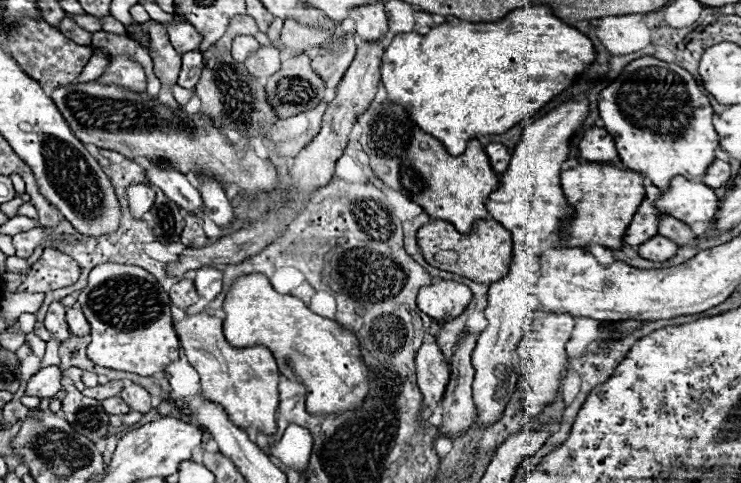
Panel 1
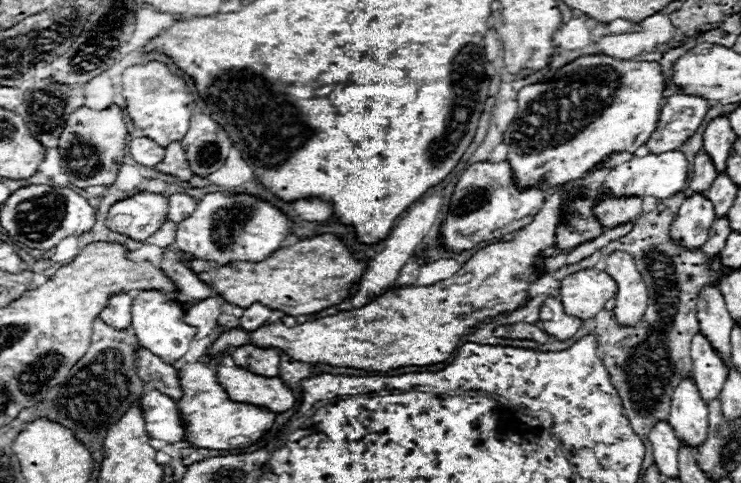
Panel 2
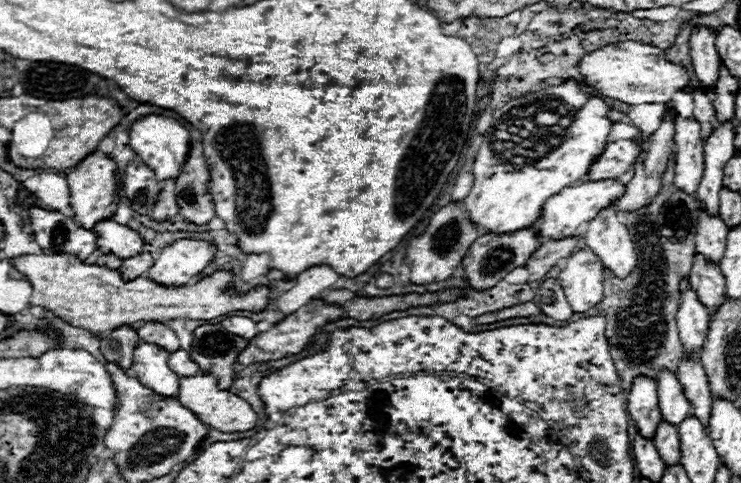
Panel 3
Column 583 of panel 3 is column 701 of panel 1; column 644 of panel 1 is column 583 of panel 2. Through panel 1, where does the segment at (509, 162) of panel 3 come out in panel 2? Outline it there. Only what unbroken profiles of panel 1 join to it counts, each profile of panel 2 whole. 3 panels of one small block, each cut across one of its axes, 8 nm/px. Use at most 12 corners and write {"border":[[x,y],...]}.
{"border":[[580,56],[528,84],[518,188],[586,176],[656,128],[656,62]]}

